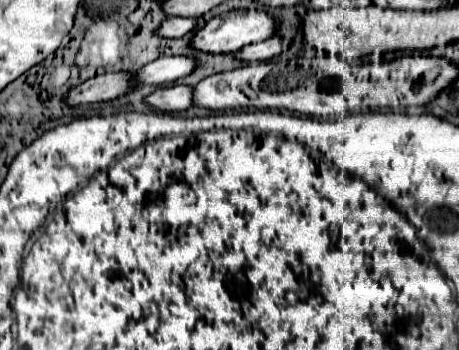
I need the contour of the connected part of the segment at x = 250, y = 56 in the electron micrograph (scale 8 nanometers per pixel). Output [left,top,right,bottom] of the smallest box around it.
[233,36,285,62]

